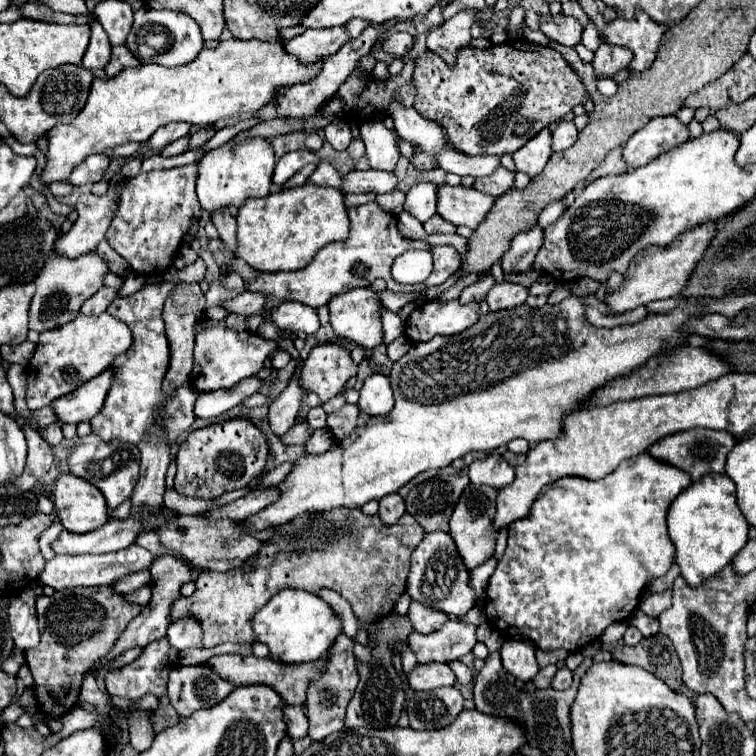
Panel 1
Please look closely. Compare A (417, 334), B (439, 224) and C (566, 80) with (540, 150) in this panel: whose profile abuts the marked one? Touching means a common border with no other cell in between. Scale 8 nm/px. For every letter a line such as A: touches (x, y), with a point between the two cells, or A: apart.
A: apart
B: apart
C: touches (529, 139)

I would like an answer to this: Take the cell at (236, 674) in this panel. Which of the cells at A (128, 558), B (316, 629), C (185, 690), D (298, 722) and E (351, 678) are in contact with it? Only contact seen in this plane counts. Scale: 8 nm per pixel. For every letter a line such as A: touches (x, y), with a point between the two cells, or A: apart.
A: apart
B: touches (295, 663)
C: touches (219, 675)
D: touches (294, 704)
E: touches (312, 680)

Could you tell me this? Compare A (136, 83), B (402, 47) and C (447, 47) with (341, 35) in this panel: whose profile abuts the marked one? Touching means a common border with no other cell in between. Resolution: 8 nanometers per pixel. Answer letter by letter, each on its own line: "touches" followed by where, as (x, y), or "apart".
A: touches (298, 57)
B: apart
C: apart

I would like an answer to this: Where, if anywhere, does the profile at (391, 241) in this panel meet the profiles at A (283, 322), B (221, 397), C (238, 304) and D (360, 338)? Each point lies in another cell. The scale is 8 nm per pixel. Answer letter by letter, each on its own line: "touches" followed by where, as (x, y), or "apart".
A: touches (291, 301)
B: apart
C: touches (264, 302)
D: touches (346, 291)

